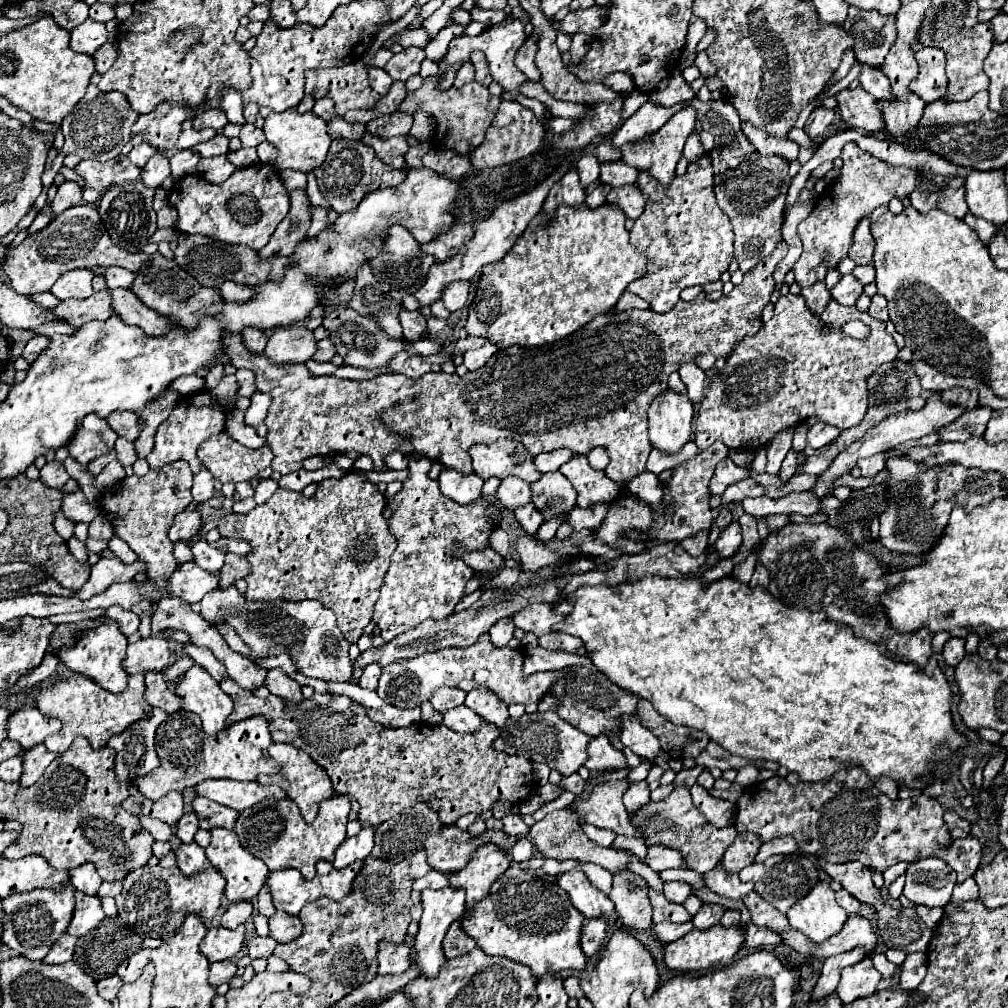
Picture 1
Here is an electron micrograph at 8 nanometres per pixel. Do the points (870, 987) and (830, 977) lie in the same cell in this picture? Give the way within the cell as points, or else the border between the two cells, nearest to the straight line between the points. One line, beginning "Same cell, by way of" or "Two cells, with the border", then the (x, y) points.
Two cells, with the border (836, 994), (844, 967), (858, 963), (858, 961), (865, 959), (868, 955)

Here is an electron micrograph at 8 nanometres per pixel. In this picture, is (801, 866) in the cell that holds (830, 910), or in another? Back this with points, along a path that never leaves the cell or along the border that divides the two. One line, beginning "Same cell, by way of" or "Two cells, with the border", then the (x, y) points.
Two cells, with the border (786, 915), (823, 878)

